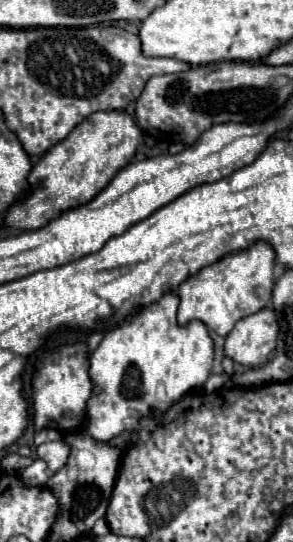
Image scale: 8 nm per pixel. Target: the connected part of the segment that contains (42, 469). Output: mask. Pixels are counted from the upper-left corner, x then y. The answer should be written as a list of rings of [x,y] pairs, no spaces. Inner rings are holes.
[[[35,460],[31,466],[27,466],[21,472],[21,480],[25,486],[45,486],[47,478],[49,478],[49,472],[47,472],[47,464],[43,460]]]

